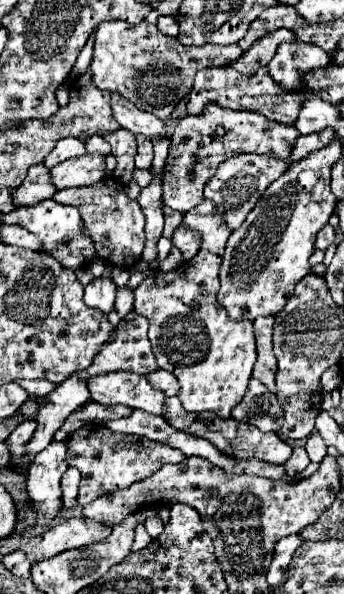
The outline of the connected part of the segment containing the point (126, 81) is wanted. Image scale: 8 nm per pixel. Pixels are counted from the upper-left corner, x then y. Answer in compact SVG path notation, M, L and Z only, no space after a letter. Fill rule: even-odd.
M121 19L101 23L95 29L93 61L89 65L93 73L93 85L107 91L117 91L139 109L167 119L173 107L189 95L193 87L193 77L205 67L223 67L229 61L241 57L243 49L239 45L193 45L187 47L175 37L169 39L149 21L129 25Z

